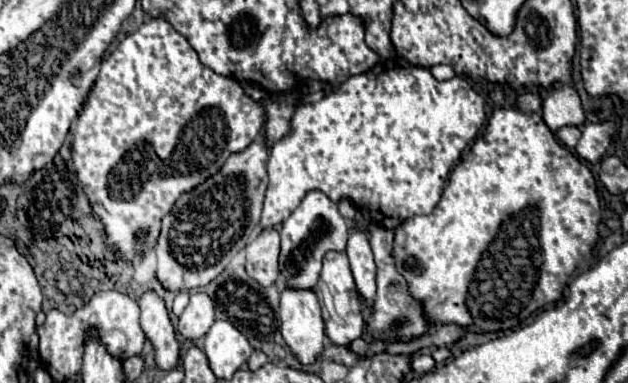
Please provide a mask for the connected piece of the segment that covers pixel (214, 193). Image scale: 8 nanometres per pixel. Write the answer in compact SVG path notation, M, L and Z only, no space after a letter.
M265 139L253 141L249 147L245 147L239 153L229 155L229 159L223 163L223 167L205 179L195 189L183 193L173 211L167 215L165 227L157 239L157 277L169 291L189 291L195 287L205 287L209 281L213 281L233 259L235 253L239 253L247 245L247 237L255 233L255 227L261 219L263 209L263 197L267 191L267 161L269 161L269 147Z

